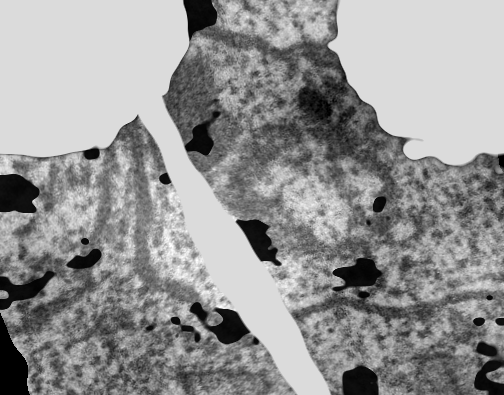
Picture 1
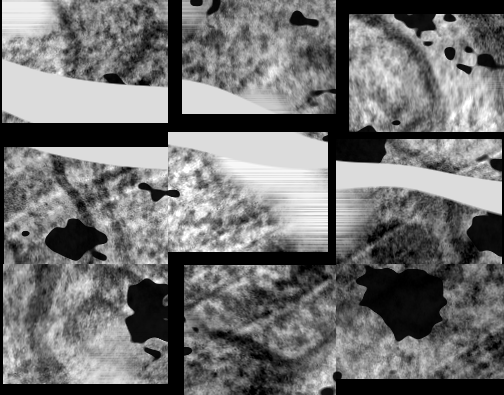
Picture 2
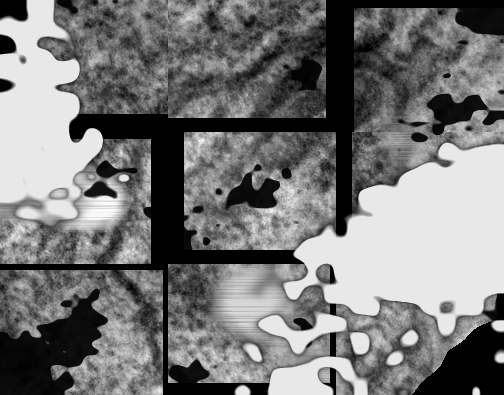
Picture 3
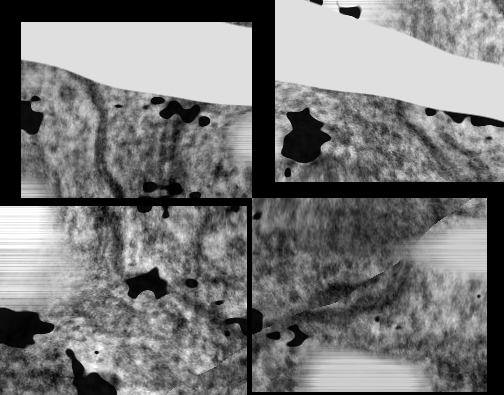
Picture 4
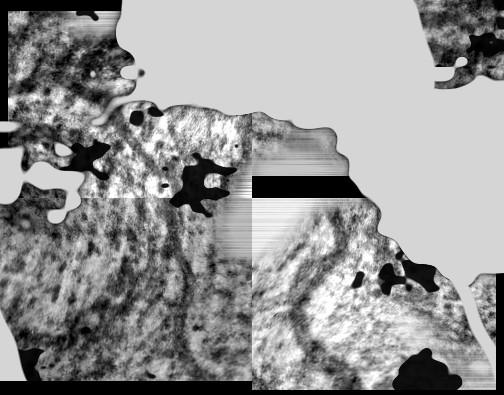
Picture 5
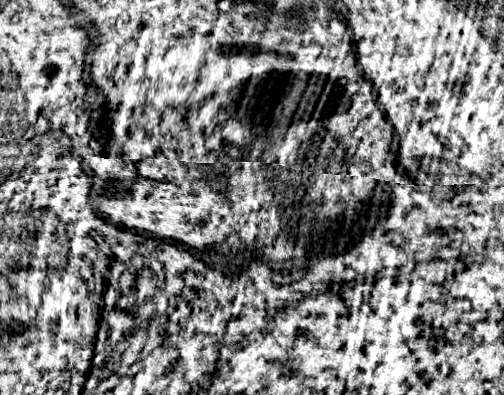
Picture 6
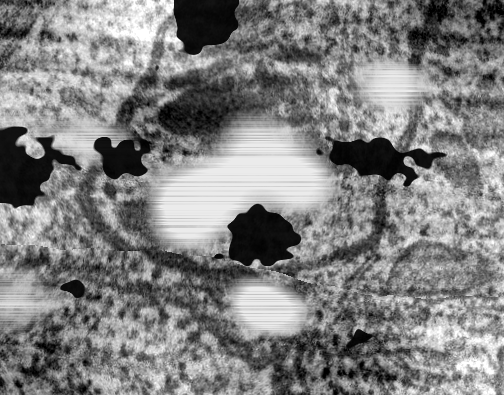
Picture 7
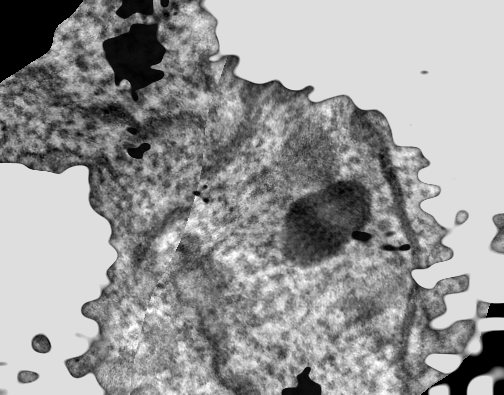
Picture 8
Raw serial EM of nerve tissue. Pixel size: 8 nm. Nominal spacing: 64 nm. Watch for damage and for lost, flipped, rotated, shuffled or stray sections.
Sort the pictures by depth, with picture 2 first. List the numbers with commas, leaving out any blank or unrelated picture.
2, 5, 4, 3, 1, 7, 6, 8

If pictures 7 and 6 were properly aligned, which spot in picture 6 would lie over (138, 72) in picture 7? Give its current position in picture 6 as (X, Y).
(372, 65)

